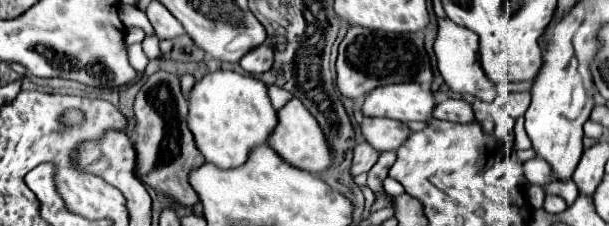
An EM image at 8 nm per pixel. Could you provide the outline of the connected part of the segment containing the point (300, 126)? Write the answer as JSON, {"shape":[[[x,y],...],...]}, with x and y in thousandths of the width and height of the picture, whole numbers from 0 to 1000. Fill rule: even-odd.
{"shape":[[[478,434],[461,487],[455,487],[455,513],[458,513],[458,549],[452,558],[452,584],[445,584],[448,602],[445,602],[442,646],[471,726],[478,726],[484,743],[494,743],[494,752],[504,752],[504,761],[514,761],[514,770],[524,770],[524,761],[537,752],[547,717],[547,673],[537,646],[521,531],[507,504],[507,487],[494,460],[494,442]]]}

